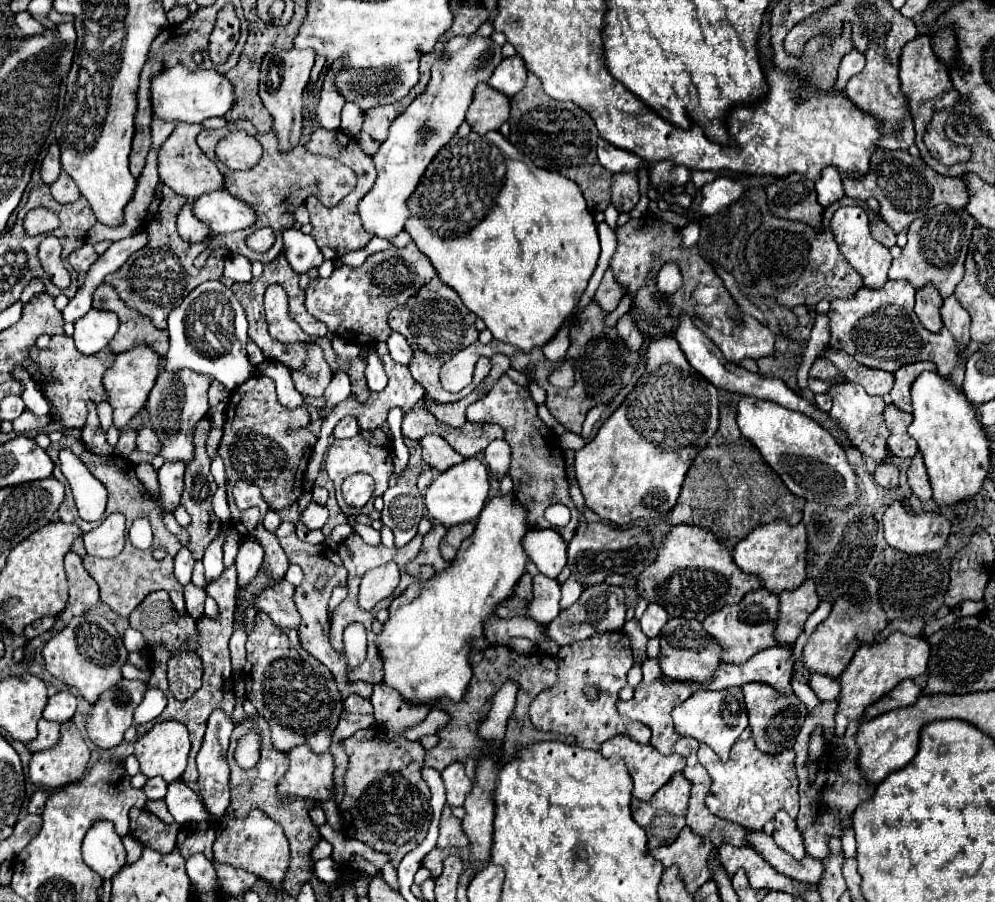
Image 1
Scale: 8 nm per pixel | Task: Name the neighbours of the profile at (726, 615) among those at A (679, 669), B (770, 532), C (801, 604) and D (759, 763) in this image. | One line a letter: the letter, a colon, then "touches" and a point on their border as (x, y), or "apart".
A: touches (715, 639)
B: touches (770, 591)
C: touches (778, 622)
D: apart

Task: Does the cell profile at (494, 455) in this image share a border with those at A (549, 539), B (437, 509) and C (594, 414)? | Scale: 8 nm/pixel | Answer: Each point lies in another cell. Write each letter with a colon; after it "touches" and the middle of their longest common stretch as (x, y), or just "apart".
A: apart
B: touches (487, 468)
C: apart

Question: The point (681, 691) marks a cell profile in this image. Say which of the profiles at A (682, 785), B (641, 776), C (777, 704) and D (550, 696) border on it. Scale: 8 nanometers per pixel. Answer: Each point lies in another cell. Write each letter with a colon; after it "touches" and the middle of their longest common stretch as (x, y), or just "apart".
A: apart
B: touches (664, 753)
C: apart
D: touches (633, 719)

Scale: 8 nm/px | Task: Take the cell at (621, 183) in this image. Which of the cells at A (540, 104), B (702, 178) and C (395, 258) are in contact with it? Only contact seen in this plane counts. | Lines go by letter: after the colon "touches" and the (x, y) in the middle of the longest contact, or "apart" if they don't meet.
A: touches (610, 188)
B: apart
C: apart

